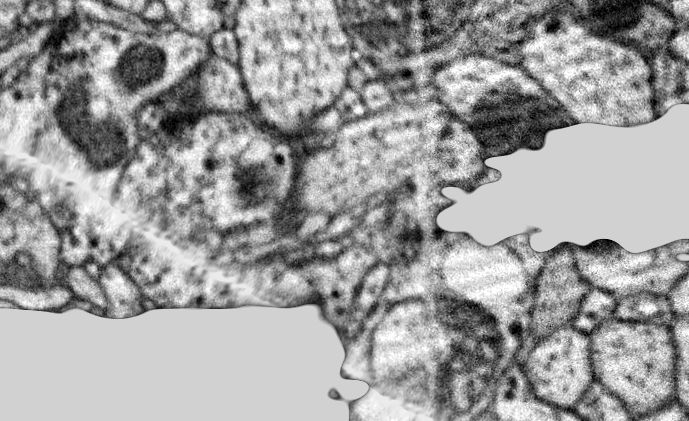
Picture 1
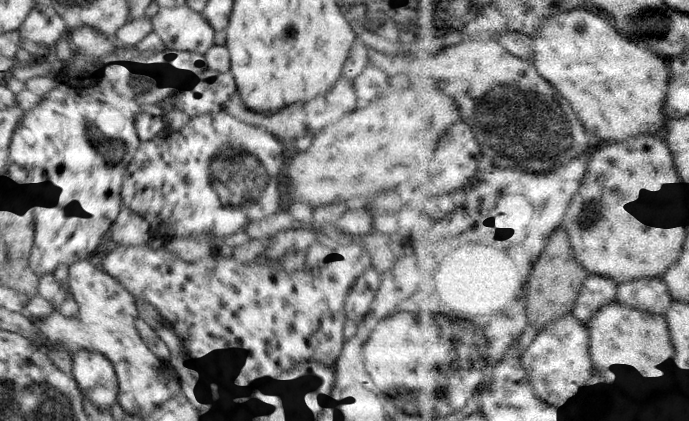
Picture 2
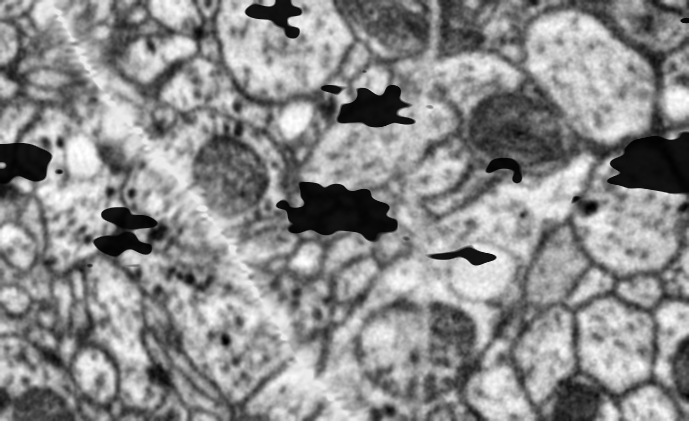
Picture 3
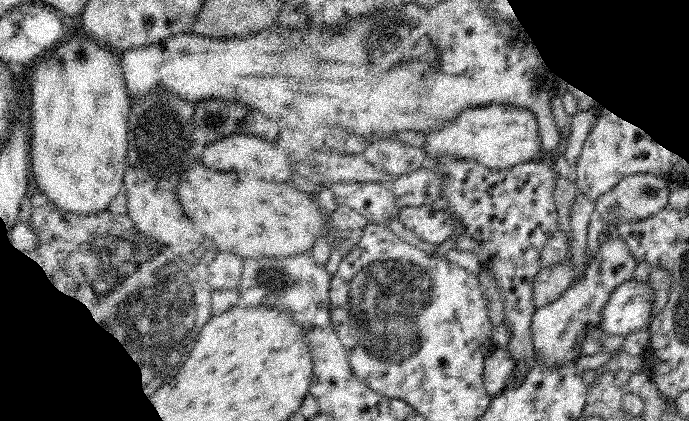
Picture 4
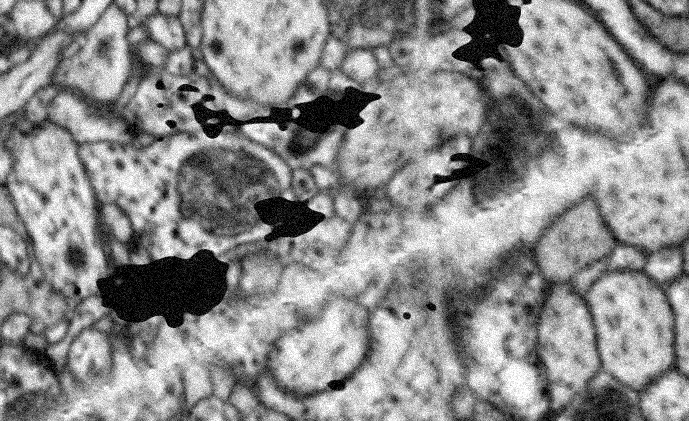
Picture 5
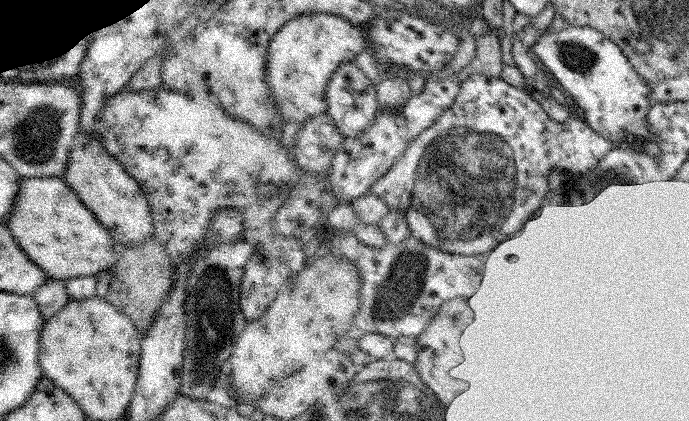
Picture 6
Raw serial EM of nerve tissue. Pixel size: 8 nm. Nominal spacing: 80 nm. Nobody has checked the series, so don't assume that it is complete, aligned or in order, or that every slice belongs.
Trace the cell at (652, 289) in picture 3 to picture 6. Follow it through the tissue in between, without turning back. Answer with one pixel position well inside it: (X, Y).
(48, 298)

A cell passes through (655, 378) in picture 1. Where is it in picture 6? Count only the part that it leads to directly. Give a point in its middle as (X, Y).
(53, 232)

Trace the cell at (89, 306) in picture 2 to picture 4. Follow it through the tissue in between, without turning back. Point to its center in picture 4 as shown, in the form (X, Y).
(557, 328)

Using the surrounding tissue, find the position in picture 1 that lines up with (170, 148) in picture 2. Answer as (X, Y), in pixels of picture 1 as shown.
(168, 150)

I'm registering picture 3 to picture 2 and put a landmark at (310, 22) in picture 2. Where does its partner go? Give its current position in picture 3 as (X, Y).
(310, 21)

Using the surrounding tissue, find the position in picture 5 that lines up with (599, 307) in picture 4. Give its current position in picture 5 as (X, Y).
(108, 347)

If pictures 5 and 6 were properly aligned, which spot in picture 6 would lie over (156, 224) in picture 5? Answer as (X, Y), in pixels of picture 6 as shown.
(512, 118)

